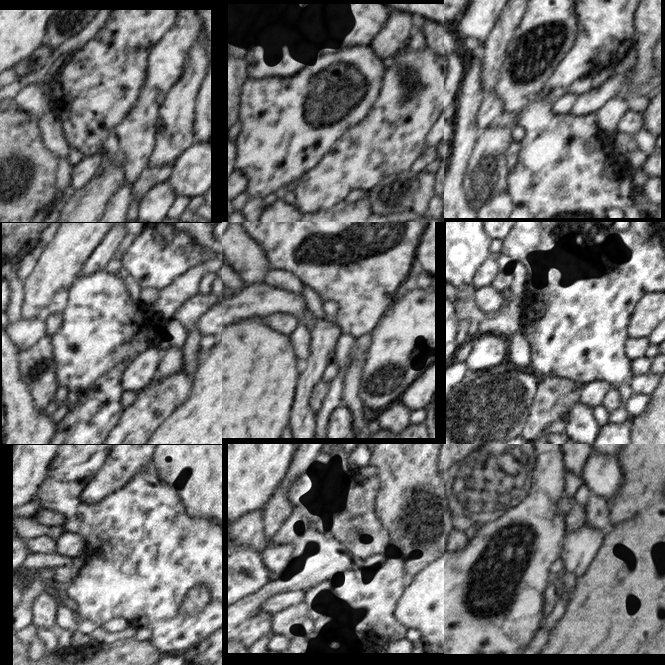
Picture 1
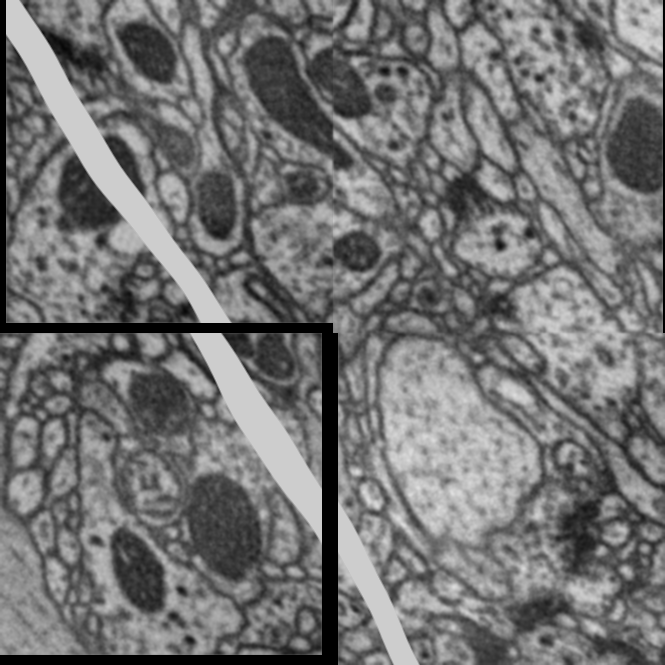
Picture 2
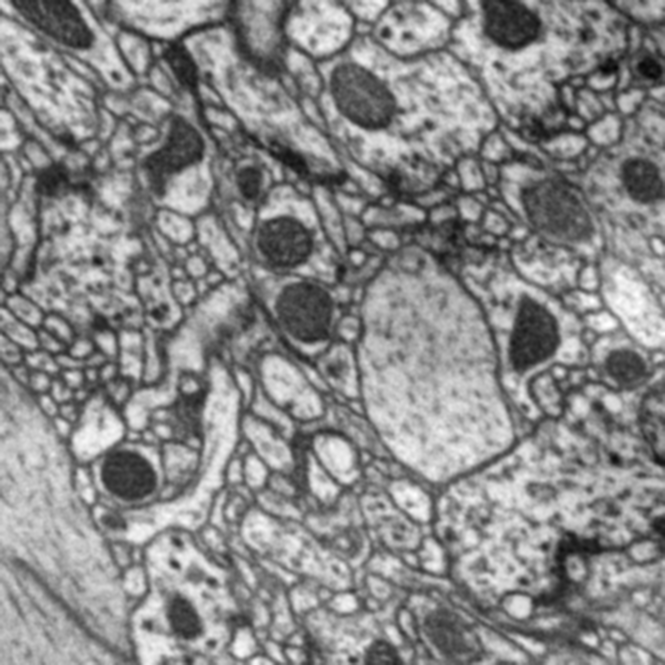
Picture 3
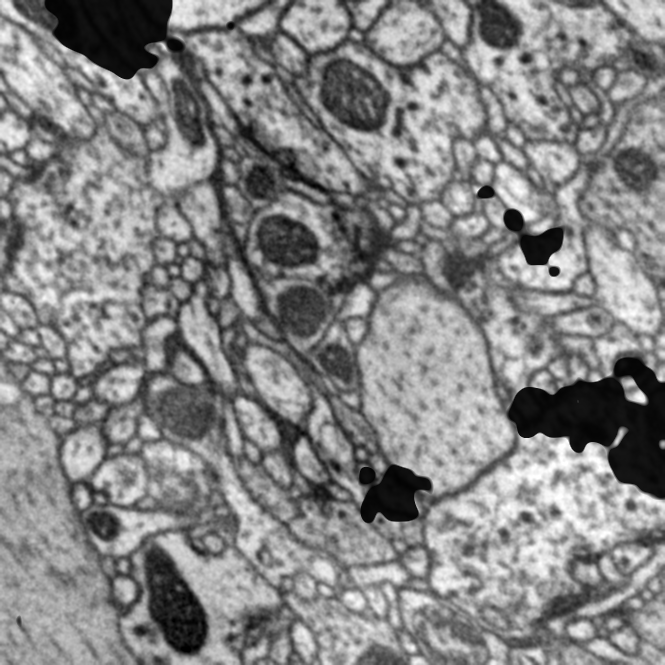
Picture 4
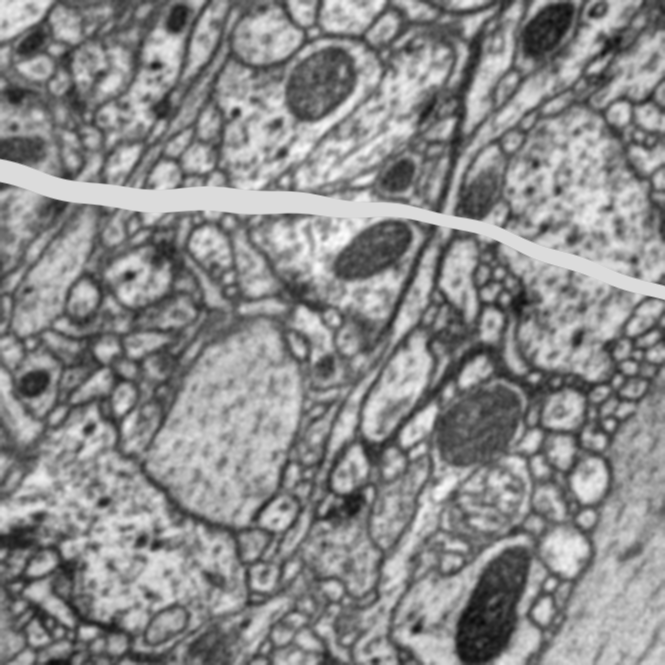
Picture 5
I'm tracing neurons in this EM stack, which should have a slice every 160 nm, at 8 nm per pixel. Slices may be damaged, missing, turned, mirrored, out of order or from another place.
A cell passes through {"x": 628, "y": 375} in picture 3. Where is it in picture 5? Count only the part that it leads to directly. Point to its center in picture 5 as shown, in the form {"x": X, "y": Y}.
{"x": 35, "y": 380}

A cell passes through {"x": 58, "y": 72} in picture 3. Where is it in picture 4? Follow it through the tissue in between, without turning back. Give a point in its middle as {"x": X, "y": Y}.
{"x": 34, "y": 77}

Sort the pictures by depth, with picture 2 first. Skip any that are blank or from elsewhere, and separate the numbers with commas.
2, 1, 5, 4, 3

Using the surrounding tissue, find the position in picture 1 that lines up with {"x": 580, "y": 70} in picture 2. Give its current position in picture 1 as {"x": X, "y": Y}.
{"x": 79, "y": 86}

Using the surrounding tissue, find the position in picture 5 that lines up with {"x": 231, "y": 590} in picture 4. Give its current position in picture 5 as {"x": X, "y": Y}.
{"x": 430, "y": 606}

